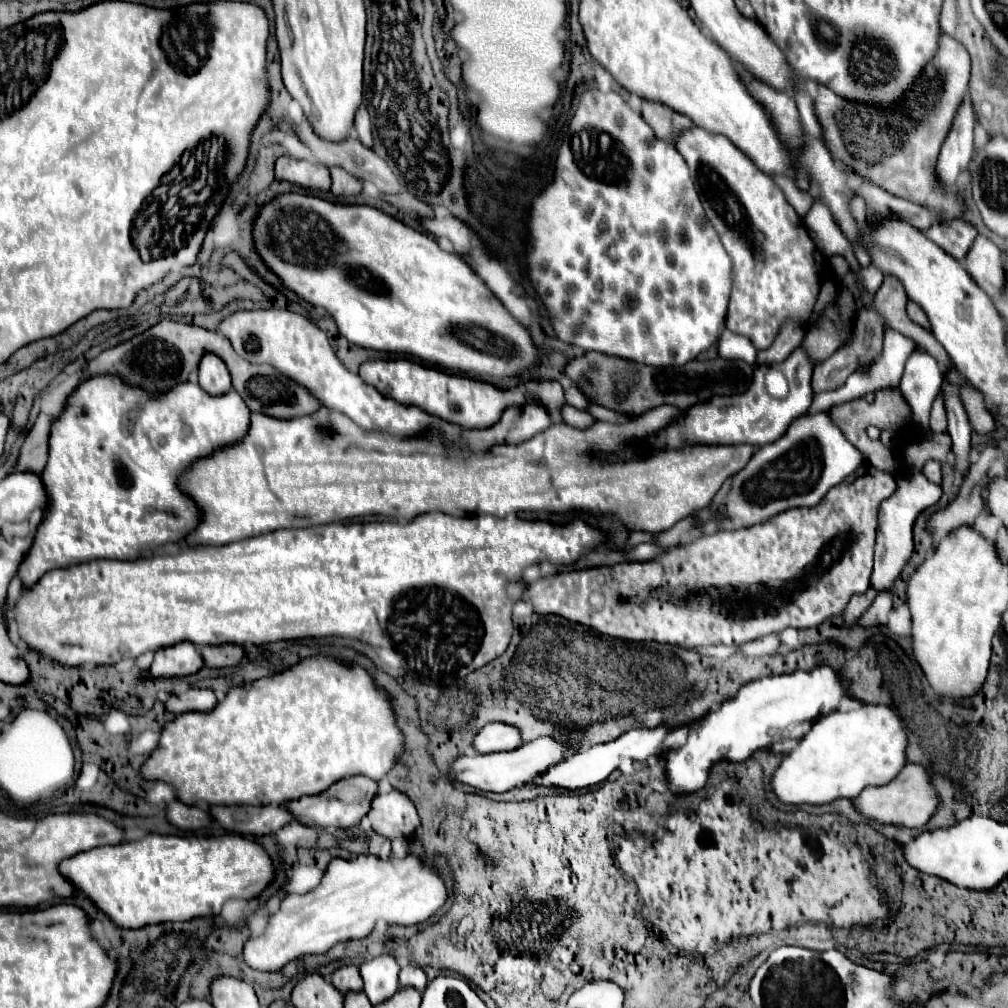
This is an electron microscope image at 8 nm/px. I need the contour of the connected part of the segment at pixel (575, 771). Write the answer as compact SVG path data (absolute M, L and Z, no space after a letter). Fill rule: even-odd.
M666 726L654 728L654 730L648 730L648 728L630 730L630 732L622 734L618 740L612 740L610 744L598 744L598 746L592 746L592 748L580 750L578 754L562 760L560 764L554 764L554 766L548 768L544 774L540 774L538 778L534 778L532 784L550 786L550 788L568 790L568 792L596 786L596 784L604 782L614 770L618 770L618 766L620 766L620 762L622 762L624 758L638 760L638 762L648 760L652 754L656 754L656 752L660 750L660 744L664 742L664 738L666 738L670 732L672 732L672 728L666 728Z

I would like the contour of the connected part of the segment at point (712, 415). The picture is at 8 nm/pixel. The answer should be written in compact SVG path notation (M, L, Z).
M800 346L782 364L776 364L772 368L778 368L780 372L784 372L784 376L790 384L790 392L784 400L776 400L766 392L764 374L768 372L768 366L766 364L756 366L752 384L746 392L742 392L738 396L718 396L714 400L708 400L706 404L698 404L694 408L688 408L684 412L684 416L676 424L672 424L672 428L662 430L656 440L652 438L650 446L656 446L656 448L658 446L678 448L684 444L752 444L752 446L764 446L764 444L778 440L780 436L786 434L792 420L806 414L810 404L812 404L812 398L814 398L814 392L812 392L814 362L808 356L808 352Z

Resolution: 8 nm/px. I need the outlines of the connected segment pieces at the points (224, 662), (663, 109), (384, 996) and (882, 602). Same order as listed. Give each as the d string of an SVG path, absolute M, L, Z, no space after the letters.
M234 644L202 646L200 656L208 668L230 668L242 660L242 648Z
M642 100L642 118L646 120L646 124L650 124L650 128L656 132L658 138L668 142L674 142L680 130L692 126L692 122L686 116L652 100Z
M392 954L376 956L360 966L360 974L364 978L364 990L374 1006L394 996L394 992L398 992L400 988L398 972L400 964Z
M880 592L872 604L870 610L862 614L858 624L862 628L872 628L872 626L882 626L888 620L888 614L892 610L892 594L890 592Z

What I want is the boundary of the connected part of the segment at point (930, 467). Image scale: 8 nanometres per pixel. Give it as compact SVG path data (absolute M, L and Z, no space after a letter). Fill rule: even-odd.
M930 460L930 462L924 466L922 472L924 472L924 476L926 476L930 482L936 482L936 484L942 482L942 466L940 466L940 462Z

